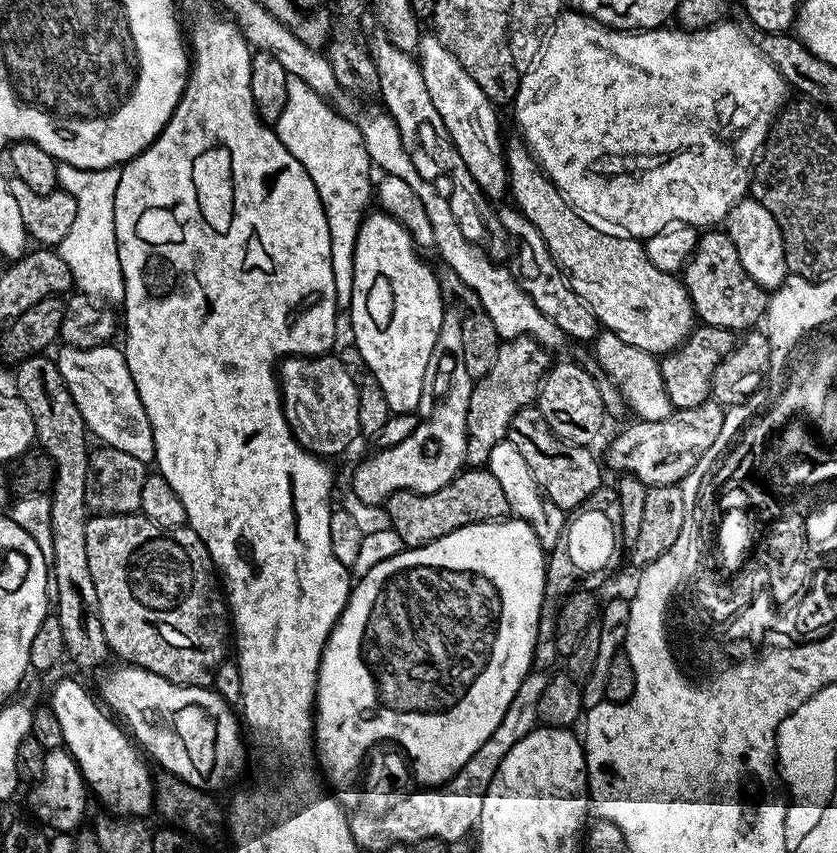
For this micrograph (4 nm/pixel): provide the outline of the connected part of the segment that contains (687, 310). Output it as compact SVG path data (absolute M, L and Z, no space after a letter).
M509 143L506 155L508 192L516 199L515 207L542 234L568 285L586 302L601 325L618 334L622 342L638 346L638 350L653 354L674 351L694 327L692 303L683 283L673 273L658 270L639 239L603 232L608 230L585 219L561 192L550 190L552 179L540 169L527 144Z

